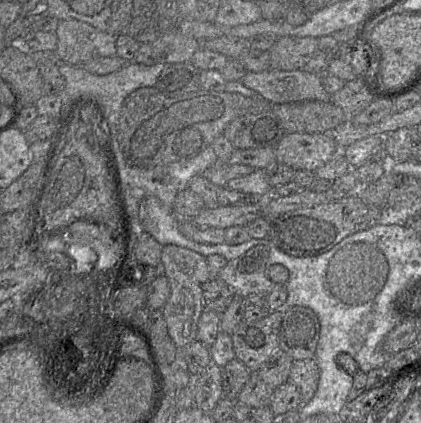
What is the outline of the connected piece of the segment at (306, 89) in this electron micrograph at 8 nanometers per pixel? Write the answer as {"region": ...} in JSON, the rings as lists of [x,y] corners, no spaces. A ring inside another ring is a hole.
{"region":[[[268,68],[260,72],[247,71],[241,81],[247,88],[255,91],[270,104],[331,100],[331,95],[325,91],[322,85],[322,78],[304,69],[277,70]]]}

